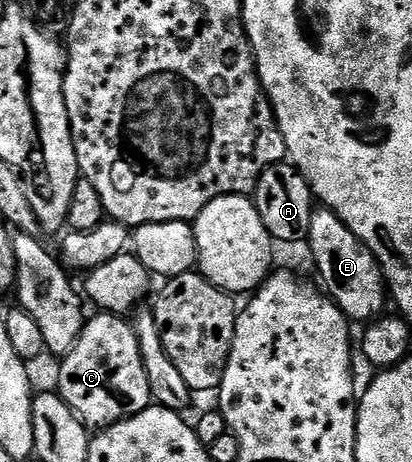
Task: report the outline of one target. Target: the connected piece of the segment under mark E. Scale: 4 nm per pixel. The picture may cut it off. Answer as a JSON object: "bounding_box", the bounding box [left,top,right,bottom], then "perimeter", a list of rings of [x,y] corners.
{"bounding_box":[308,207,388,322],"perimeter":[[[315,207],[308,237],[309,244],[314,251],[318,272],[326,283],[325,291],[337,304],[338,309],[346,315],[347,320],[373,322],[387,311],[388,285],[383,277],[382,267],[378,265],[378,259],[356,234],[352,234],[352,230],[348,230],[344,221],[330,208]]]}

